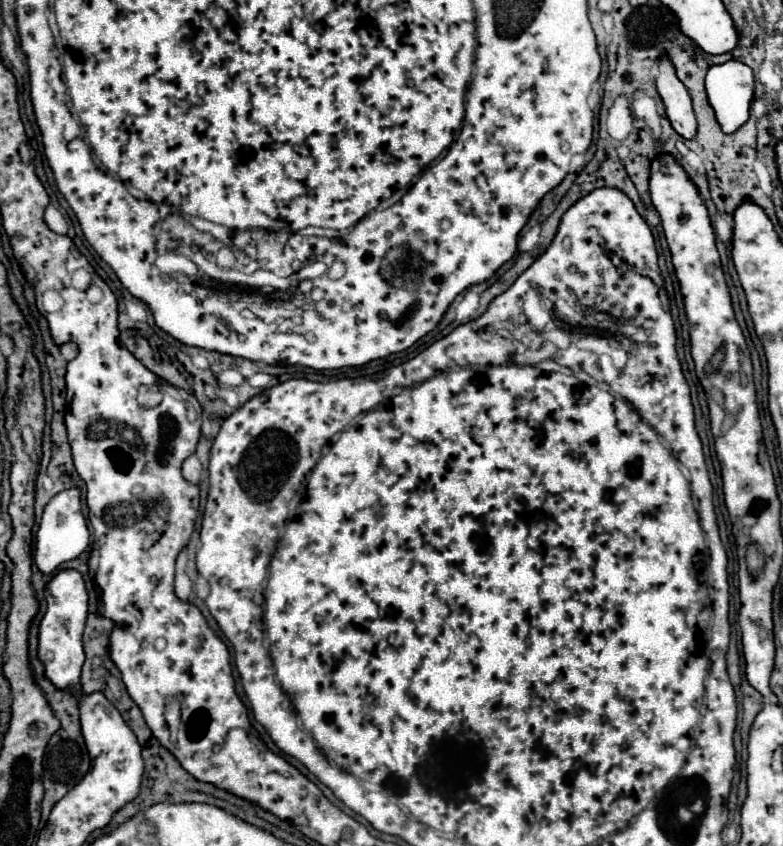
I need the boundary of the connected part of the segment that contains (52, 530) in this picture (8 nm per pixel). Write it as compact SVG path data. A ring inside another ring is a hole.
M64 490L56 494L48 506L44 508L40 528L36 534L36 554L34 562L44 574L54 574L60 564L78 558L90 544L90 532L86 528L86 520L82 516L82 506L80 506L80 490ZM77 524L77 530L74 526Z

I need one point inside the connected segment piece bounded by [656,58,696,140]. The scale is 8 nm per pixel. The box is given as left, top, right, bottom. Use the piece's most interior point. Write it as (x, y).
(677, 102)

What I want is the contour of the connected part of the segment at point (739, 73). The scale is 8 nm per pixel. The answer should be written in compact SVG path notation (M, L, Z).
M736 60L714 66L706 74L708 100L726 134L738 130L748 120L750 102L754 96L752 70Z

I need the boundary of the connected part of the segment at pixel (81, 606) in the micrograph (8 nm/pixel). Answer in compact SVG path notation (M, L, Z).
M74 569L58 570L53 575L52 582L46 586L44 596L48 598L48 610L40 622L38 656L46 666L46 676L56 688L66 688L70 684L78 686L78 676L86 658L82 632L88 616L88 590L82 574Z

